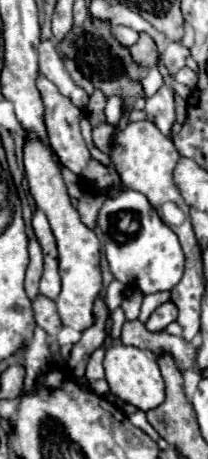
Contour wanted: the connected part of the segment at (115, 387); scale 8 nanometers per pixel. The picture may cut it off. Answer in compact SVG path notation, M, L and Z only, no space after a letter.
M118 343L106 351L104 369L106 369L106 381L110 385L110 391L116 397L120 397L124 403L134 405L140 411L150 411L164 401L164 379L160 375L156 359L150 353L138 347L126 347Z

